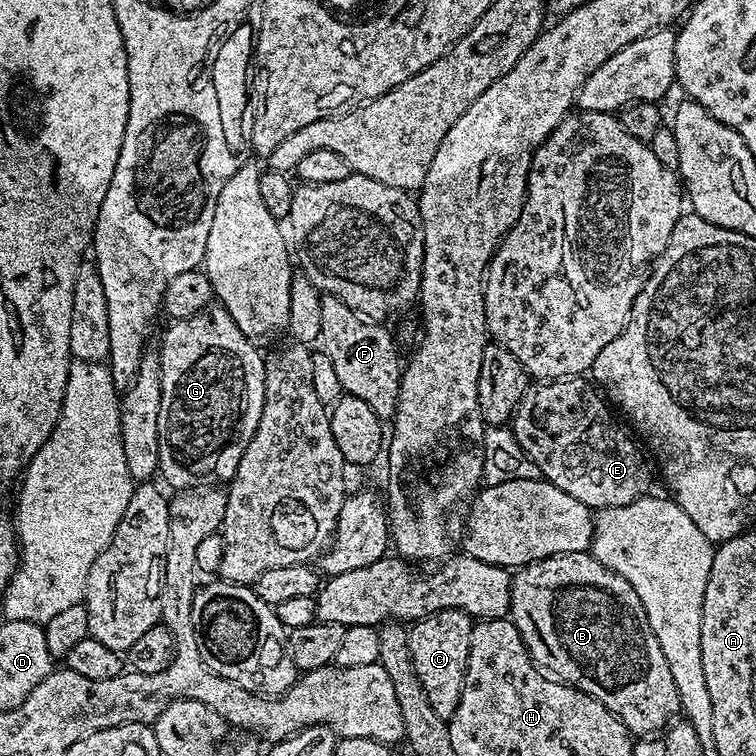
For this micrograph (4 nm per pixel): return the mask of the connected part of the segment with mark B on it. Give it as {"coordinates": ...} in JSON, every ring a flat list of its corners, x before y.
{"coordinates":[[571,552,561,556,551,556,519,569,512,578,510,619,516,625,518,634,537,668,551,674,557,680,571,684,573,688,582,690,588,696,593,696,598,702,602,702,602,706,606,706,606,710,614,713,628,727,628,731,633,737,647,738,667,729,673,719,671,716,680,712,678,686,674,686,674,678,670,678,670,666,666,666,666,654,662,654,662,646,658,646,658,638,654,638,654,634,650,630,646,610,642,610,642,602,639,600,638,594,634,594,634,586,630,586,630,582,626,582,626,578,614,574,614,570,602,566,602,562,595,560,588,552]]}

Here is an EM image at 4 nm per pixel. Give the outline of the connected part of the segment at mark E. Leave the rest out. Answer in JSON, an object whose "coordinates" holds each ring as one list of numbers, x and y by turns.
{"coordinates":[[578,375,540,382,529,387,522,402,516,407,510,427,518,446,522,446,522,450,534,462,537,473,554,486,558,486,558,490,566,490,570,498,578,498,578,502,593,510,626,506,641,496,649,495,652,472,648,469,649,457,645,449,640,449,635,444,637,441,633,433,619,419,616,421,611,411,613,412,613,409,602,395,601,389,591,379]]}

